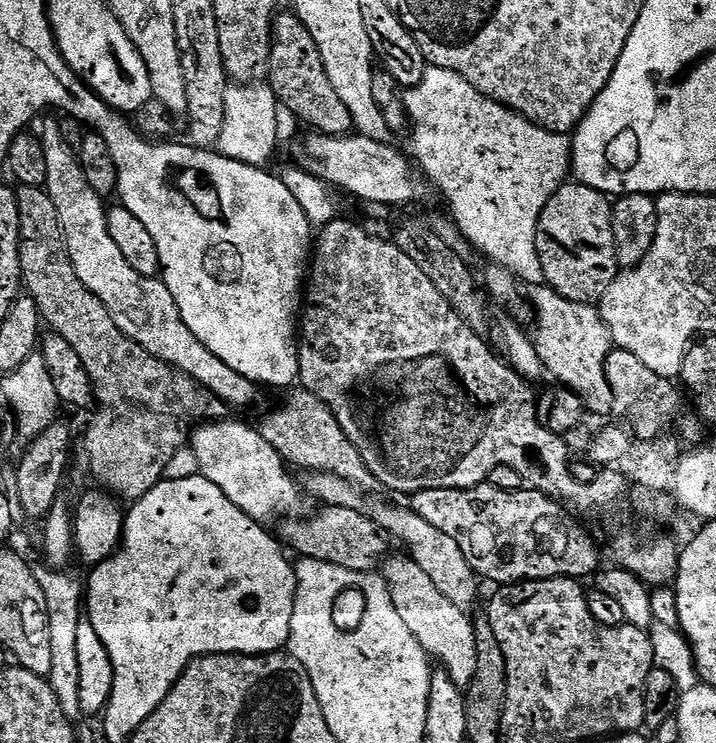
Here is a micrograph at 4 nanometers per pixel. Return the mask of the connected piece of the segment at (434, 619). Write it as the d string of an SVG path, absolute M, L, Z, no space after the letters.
M389 555L382 565L382 575L388 584L394 610L398 610L402 622L406 622L406 627L410 629L410 634L418 638L429 657L446 669L459 688L467 689L478 666L476 625L473 617L468 617L469 613L465 609L454 606L454 602L442 595L434 582L430 582L430 574L426 574L426 570L418 566L418 562L405 555Z

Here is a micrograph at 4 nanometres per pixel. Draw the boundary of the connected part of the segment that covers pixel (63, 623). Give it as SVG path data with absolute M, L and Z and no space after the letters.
M48 570L52 572L36 572L42 595L46 597L46 610L50 622L50 658L52 669L46 678L51 684L54 694L60 703L60 709L69 720L76 722L81 719L79 708L79 670L77 653L77 631L82 617L82 584L72 576L67 576L64 570Z

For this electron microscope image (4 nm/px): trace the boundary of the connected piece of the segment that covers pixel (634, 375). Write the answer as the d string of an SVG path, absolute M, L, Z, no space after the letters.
M616 348L608 355L606 375L607 391L614 394L615 415L618 414L625 420L623 423L637 441L654 440L665 435L669 431L668 423L672 419L673 423L681 415L681 389L676 389L669 377L654 374L654 370L650 370L650 366L644 365L637 356L630 354L630 350Z

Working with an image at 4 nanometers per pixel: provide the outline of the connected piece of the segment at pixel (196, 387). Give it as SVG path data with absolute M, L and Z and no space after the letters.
M21 187L16 192L16 201L18 202L18 214L20 215L20 279L23 287L26 289L27 295L34 298L34 302L38 306L43 323L48 324L65 340L64 344L72 348L78 358L81 359L82 366L85 367L86 374L89 376L89 382L92 384L94 393L94 404L96 413L92 416L92 421L88 424L88 433L84 436L84 452L88 455L88 468L92 471L92 476L97 480L95 482L103 491L111 494L120 502L135 502L142 499L146 494L150 494L150 490L154 490L154 486L165 479L164 471L166 466L173 463L177 458L176 452L185 451L186 445L190 440L190 433L194 426L201 422L219 422L229 415L229 405L220 400L208 388L202 385L194 378L190 378L184 372L177 372L175 368L171 368L166 362L162 362L158 358L154 358L146 350L142 350L142 346L138 346L138 342L134 342L130 338L126 338L126 334L122 334L122 330L118 330L118 326L114 326L114 318L110 318L110 314L106 314L106 306L102 306L102 302L98 302L98 298L94 298L94 294L90 294L90 290L86 290L86 286L82 286L82 282L78 278L78 274L74 274L74 266L68 257L68 248L64 245L64 232L60 228L60 219L58 218L58 210L54 210L54 202L49 198L47 191L41 188L25 188Z

